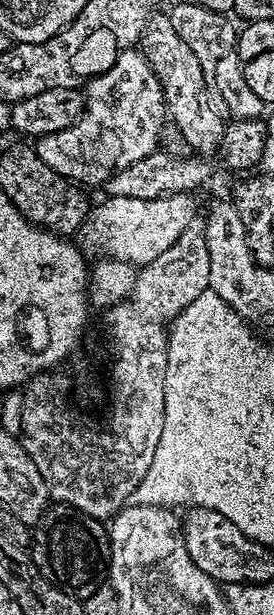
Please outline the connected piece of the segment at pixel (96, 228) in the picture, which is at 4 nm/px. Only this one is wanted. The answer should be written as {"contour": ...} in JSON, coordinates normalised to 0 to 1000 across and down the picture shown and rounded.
{"contour":[[[704,315],[588,317],[580,324],[515,324],[511,320],[376,322],[376,330],[339,338],[307,364],[307,376],[328,380],[328,395],[361,402],[398,420],[456,428],[529,431],[569,424],[599,405],[642,398],[642,385],[686,372],[715,353]]]}

